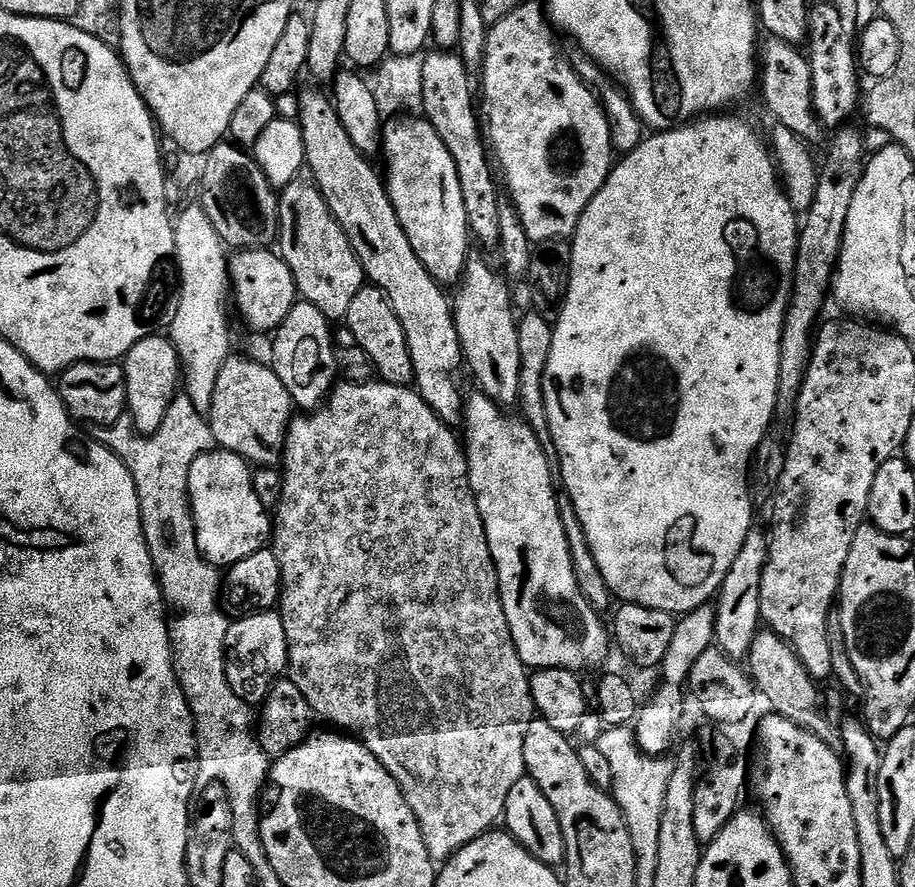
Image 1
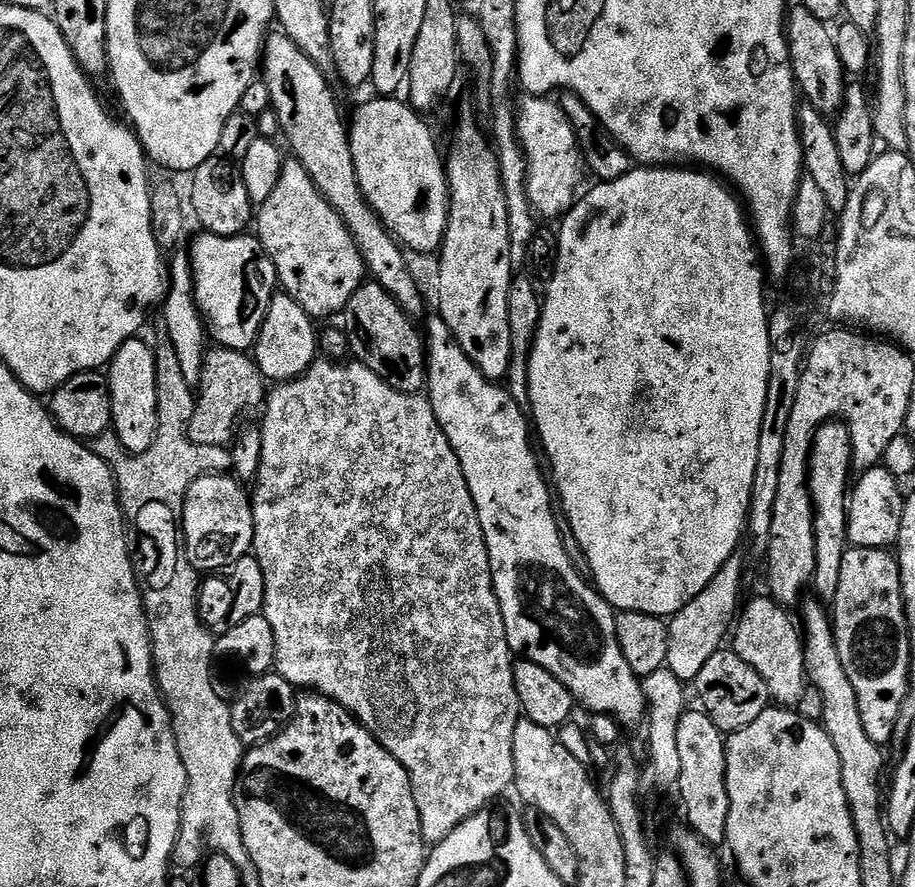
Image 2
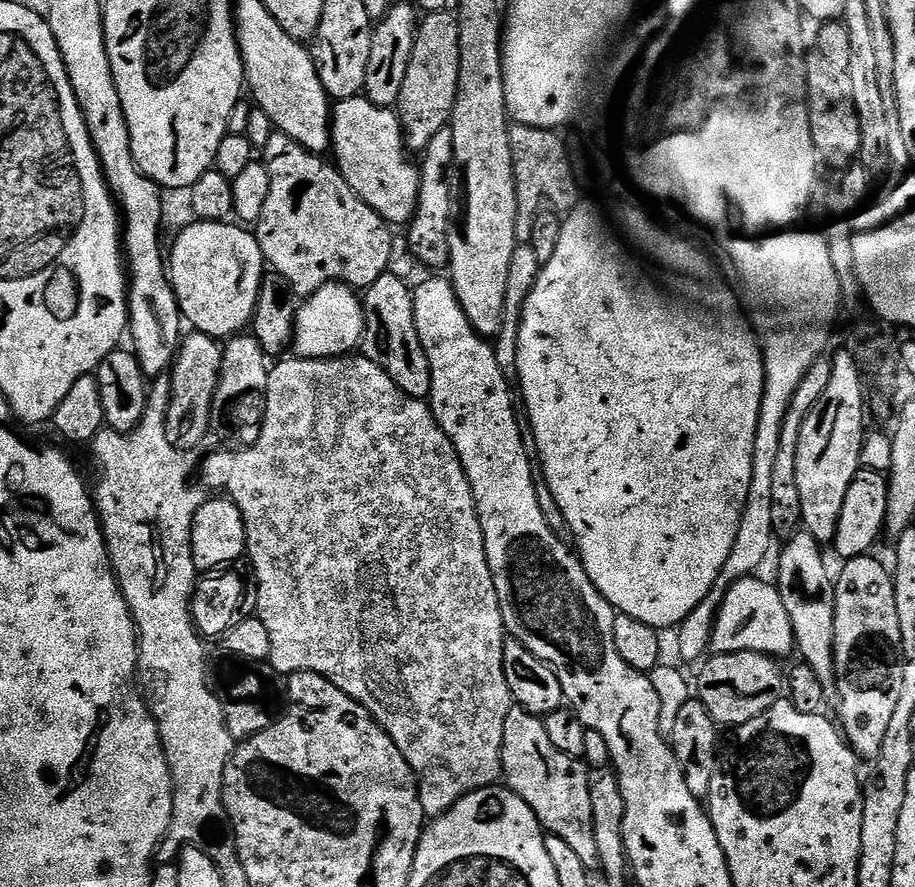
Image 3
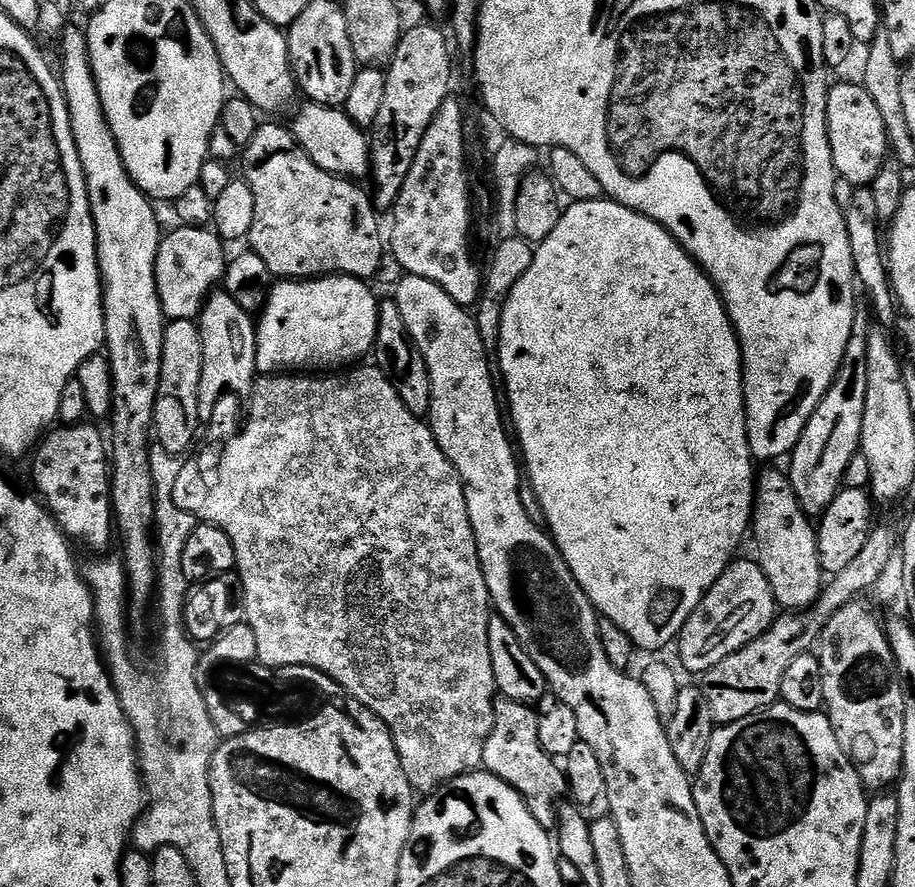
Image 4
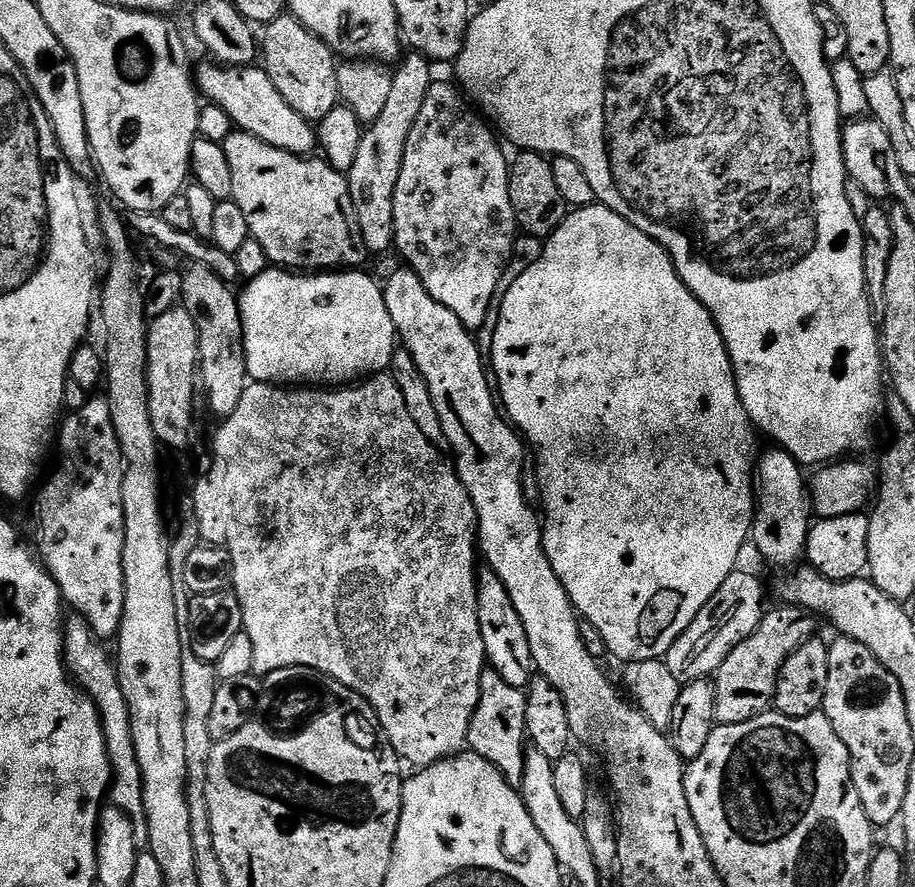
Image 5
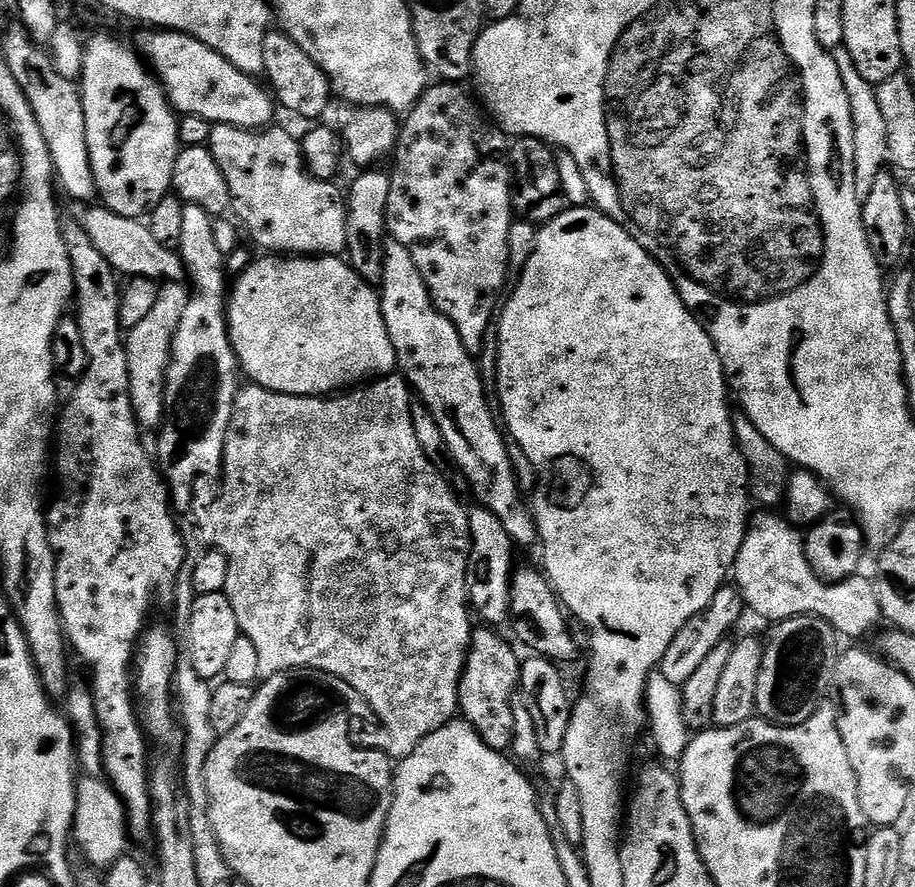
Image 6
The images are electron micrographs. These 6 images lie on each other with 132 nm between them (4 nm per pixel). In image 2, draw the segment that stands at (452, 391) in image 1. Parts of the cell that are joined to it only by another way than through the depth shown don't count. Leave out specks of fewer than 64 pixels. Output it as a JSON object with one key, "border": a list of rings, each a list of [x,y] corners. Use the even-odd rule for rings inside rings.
{"border":[[[276,30],[264,42],[262,79],[270,90],[272,107],[278,114],[283,139],[292,143],[291,155],[312,175],[314,186],[336,208],[346,222],[354,242],[364,259],[364,267],[371,279],[381,284],[413,318],[423,317],[424,296],[416,289],[416,280],[408,269],[405,249],[378,218],[378,214],[364,201],[354,170],[354,158],[348,141],[346,120],[340,117],[340,108],[332,97],[330,81],[302,54],[302,50],[283,31]]]}

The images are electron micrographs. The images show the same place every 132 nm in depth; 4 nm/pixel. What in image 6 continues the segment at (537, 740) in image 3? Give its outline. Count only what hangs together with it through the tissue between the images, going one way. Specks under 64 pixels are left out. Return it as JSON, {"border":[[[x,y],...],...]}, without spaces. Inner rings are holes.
{"border":[[[480,626],[473,631],[472,644],[468,647],[468,657],[464,663],[464,673],[460,679],[460,707],[458,709],[459,715],[468,721],[468,725],[480,735],[482,742],[486,742],[486,746],[490,746],[495,752],[507,753],[512,746],[512,739],[514,738],[514,710],[512,709],[512,697],[517,695],[520,687],[520,666],[522,663],[521,657],[516,657],[516,652],[499,636],[497,629],[492,626]]]}

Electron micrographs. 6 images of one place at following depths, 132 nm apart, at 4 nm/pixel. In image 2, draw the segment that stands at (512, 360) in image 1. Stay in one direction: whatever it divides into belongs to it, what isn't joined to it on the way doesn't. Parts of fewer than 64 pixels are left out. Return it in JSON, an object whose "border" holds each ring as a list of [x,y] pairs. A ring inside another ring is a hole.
{"border":[[[471,107],[464,108],[460,112],[460,125],[456,128],[456,141],[452,144],[452,153],[446,156],[446,171],[448,174],[448,225],[446,226],[446,234],[444,241],[440,244],[438,259],[440,259],[440,281],[436,284],[436,300],[440,303],[438,314],[446,322],[446,326],[450,326],[450,330],[454,334],[454,338],[458,342],[458,346],[462,346],[462,350],[466,350],[466,358],[470,358],[470,362],[474,362],[474,366],[478,366],[478,370],[487,380],[497,382],[503,381],[510,370],[510,314],[508,313],[508,303],[510,302],[510,286],[514,271],[510,264],[510,221],[507,218],[507,194],[504,190],[503,174],[500,171],[500,158],[497,149],[494,147],[493,141],[488,141],[489,133],[480,129],[481,121],[478,119],[477,113]]]}

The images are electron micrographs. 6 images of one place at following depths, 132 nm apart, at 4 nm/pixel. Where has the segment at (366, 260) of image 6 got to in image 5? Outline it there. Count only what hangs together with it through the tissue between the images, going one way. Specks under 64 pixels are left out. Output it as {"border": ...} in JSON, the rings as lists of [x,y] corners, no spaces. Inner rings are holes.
{"border":[[[412,50],[395,65],[390,86],[390,99],[386,102],[382,114],[365,127],[362,142],[358,142],[358,155],[354,158],[354,166],[347,172],[350,198],[354,214],[358,214],[358,230],[362,230],[362,242],[366,242],[369,253],[392,252],[394,238],[394,190],[398,186],[398,174],[402,174],[402,158],[406,158],[406,142],[410,139],[410,130],[414,127],[414,118],[422,110],[422,102],[426,102],[430,86],[434,82],[433,65],[427,56]]]}

